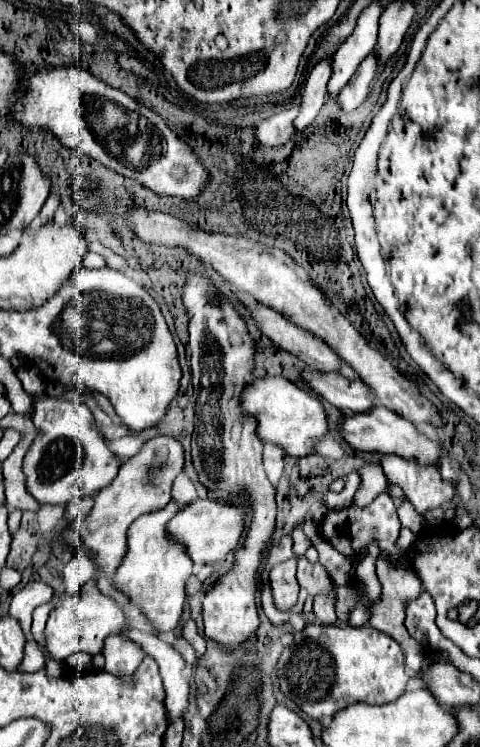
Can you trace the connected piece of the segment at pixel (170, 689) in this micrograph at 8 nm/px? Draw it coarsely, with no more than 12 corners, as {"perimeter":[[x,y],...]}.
{"perimeter":[[129,629],[125,635],[157,661],[169,721],[189,705],[185,659],[155,633]]}

